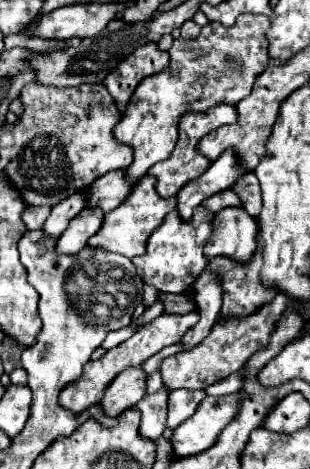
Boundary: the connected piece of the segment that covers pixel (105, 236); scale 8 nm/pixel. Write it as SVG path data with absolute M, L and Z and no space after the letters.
M152 175L142 177L132 187L130 195L122 201L122 205L118 205L116 209L112 209L112 211L108 211L104 215L102 227L100 227L100 231L96 235L92 235L88 239L88 247L102 249L102 251L114 251L114 253L120 253L120 255L130 257L130 259L136 257L136 255L142 255L146 251L146 241L148 241L150 233L162 223L164 215L176 207L176 197L162 199L156 193L154 183L156 183L156 179Z

